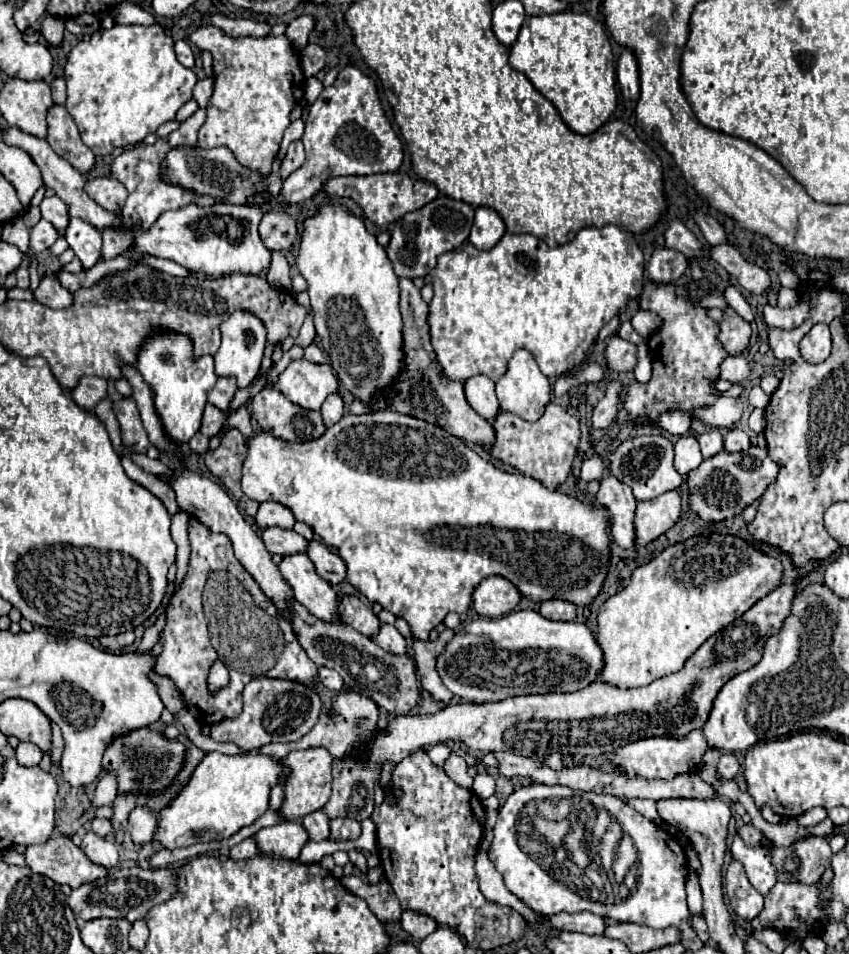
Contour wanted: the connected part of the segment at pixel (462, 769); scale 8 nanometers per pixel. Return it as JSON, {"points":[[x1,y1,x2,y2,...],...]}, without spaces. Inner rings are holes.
{"points":[[451,754,449,758,447,758,447,762,445,762,445,770,447,770,447,774,459,784,459,786,463,786,463,788,471,788,473,786,473,778,469,776,469,766,467,766,467,762,459,756,459,754]]}

